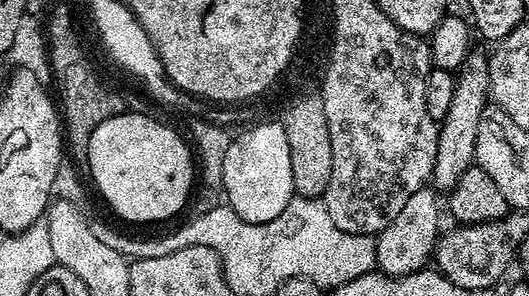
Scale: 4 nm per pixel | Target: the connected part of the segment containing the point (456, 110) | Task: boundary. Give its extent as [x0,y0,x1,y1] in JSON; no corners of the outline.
[431,51,490,190]

